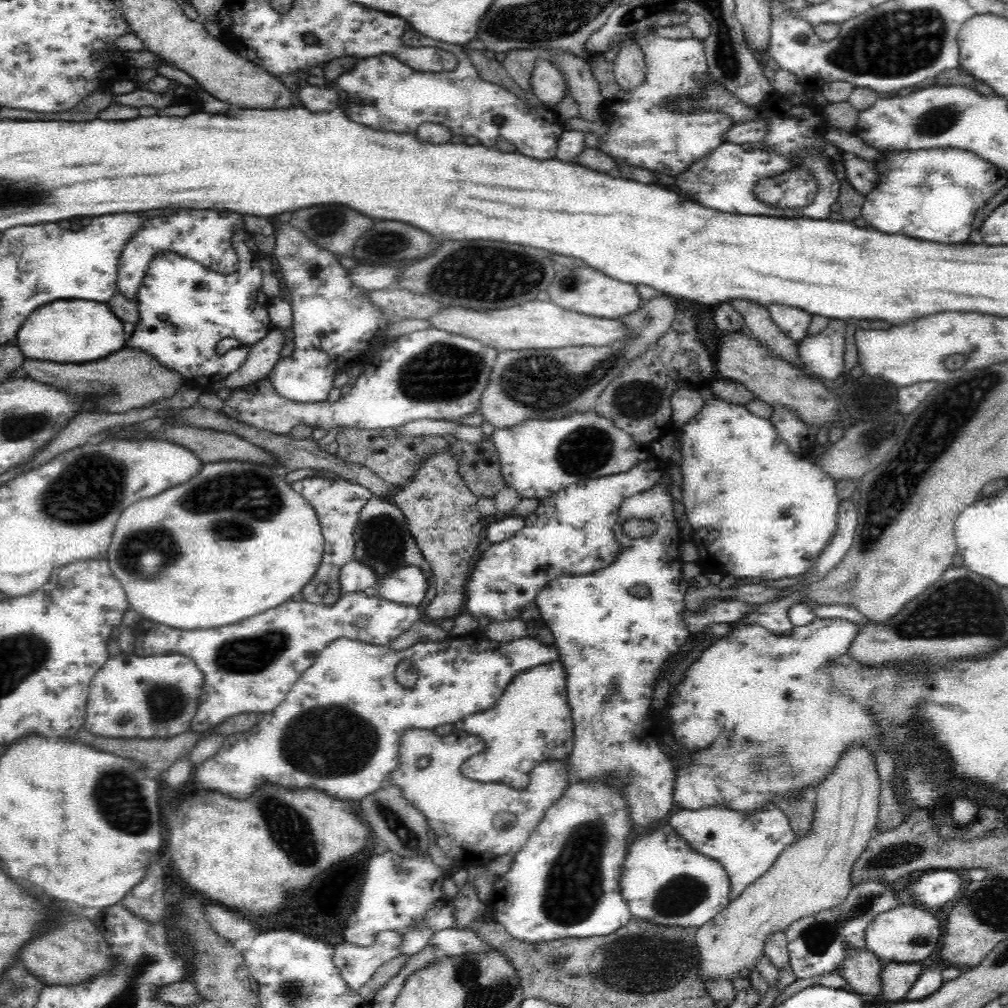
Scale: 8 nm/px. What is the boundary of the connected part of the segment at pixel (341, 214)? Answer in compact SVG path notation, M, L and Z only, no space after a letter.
M318 204L314 208L304 208L304 210L296 210L290 218L290 224L302 230L316 246L324 248L335 255L346 254L354 248L356 240L368 230L372 228L372 220L360 212L354 212L342 204Z

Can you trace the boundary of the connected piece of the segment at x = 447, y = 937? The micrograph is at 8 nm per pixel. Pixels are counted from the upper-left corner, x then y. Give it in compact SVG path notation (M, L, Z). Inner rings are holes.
M448 928L442 931L436 931L436 936L431 938L430 945L437 948L437 956L449 957L463 955L464 953L476 953L485 955L490 951L494 951L490 944L484 942L482 938L476 935L471 929L453 930Z

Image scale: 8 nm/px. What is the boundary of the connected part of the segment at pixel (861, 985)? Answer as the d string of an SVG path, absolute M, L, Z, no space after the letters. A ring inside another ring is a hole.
M851 944L844 946L844 960L840 966L846 987L858 996L861 994L878 995L882 986L880 970L882 961L866 948L855 948Z

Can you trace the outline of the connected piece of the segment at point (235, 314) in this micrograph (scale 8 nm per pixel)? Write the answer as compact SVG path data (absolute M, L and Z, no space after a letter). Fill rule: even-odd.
M244 227L234 228L231 245L237 251L239 264L236 271L225 274L214 272L203 264L172 251L158 252L158 255L148 264L148 270L137 290L139 323L128 337L126 346L136 347L151 354L164 367L175 370L188 383L202 388L225 380L230 374L240 370L252 347L264 340L274 328L268 312L270 299L261 291L263 267L259 255L246 245L247 240L248 232ZM223 338L238 340L238 346L220 355L216 353L216 344Z

